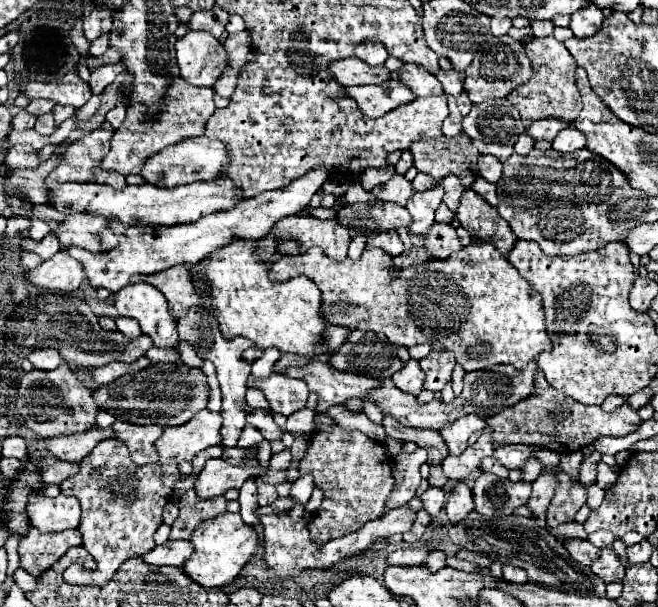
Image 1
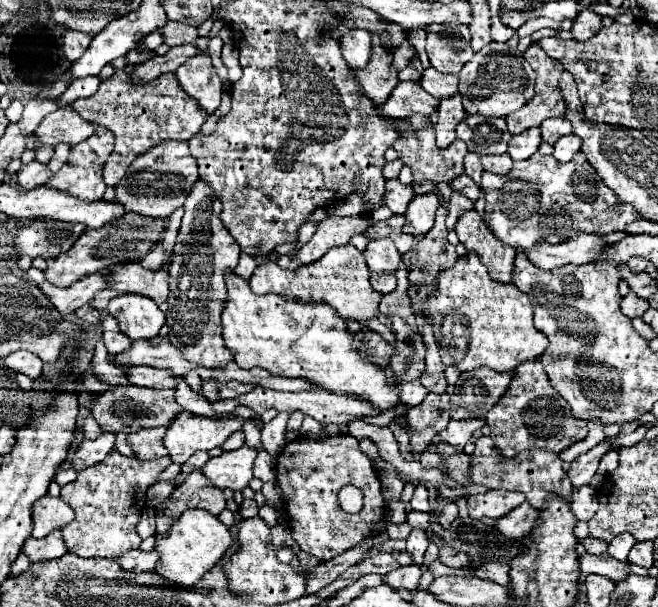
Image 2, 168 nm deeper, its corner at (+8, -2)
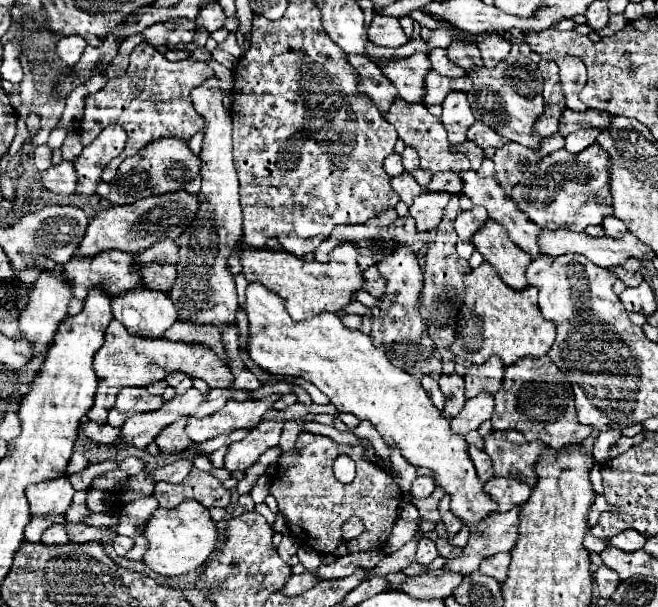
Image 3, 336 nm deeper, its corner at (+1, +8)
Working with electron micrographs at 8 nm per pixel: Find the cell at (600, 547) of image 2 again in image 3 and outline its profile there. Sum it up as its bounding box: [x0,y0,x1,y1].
[583,532,605,554]

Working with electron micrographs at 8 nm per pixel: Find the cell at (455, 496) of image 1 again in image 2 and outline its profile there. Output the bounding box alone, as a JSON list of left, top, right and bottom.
[438,500,458,528]

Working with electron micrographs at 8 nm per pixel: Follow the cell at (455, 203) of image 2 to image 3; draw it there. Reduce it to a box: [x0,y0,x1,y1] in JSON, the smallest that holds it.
[455,206,487,242]

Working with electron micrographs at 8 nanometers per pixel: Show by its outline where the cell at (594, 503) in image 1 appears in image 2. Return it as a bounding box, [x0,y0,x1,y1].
[572,486,598,520]

